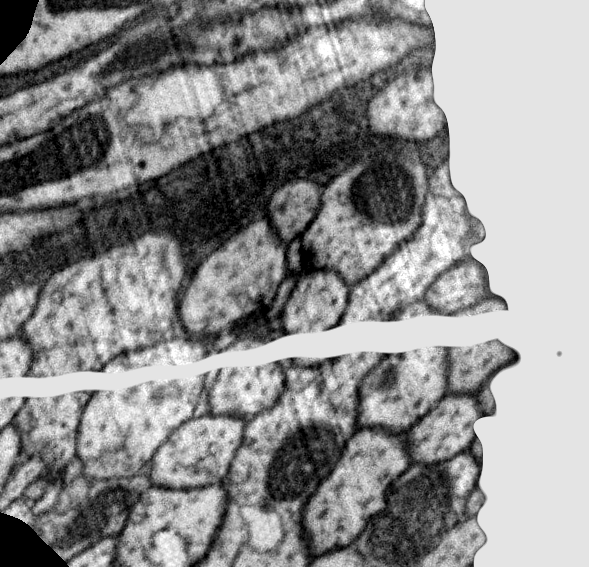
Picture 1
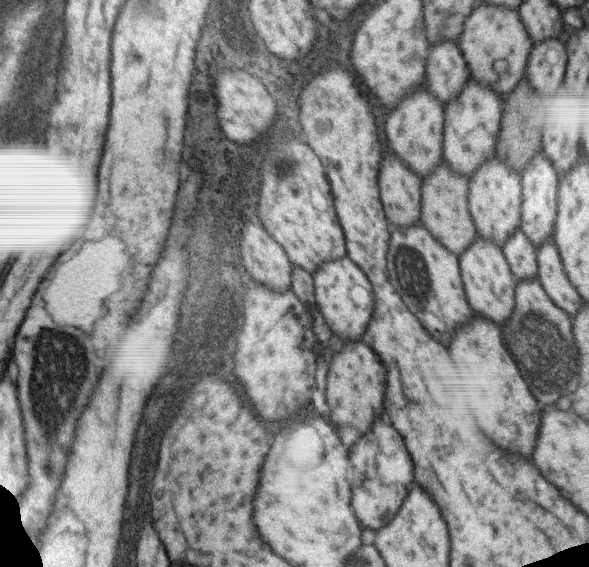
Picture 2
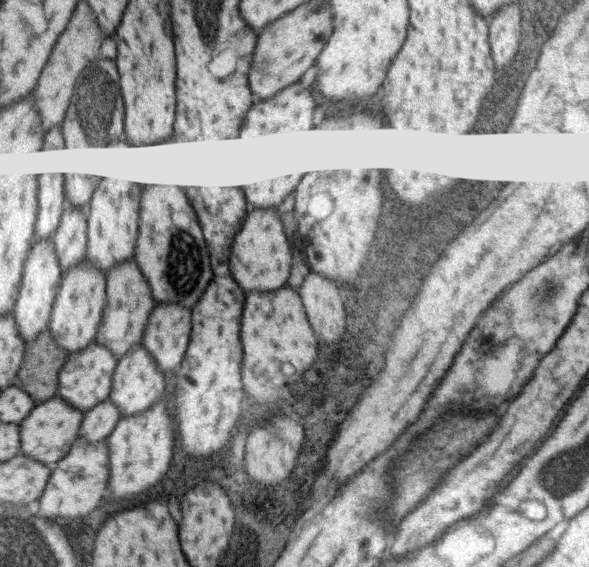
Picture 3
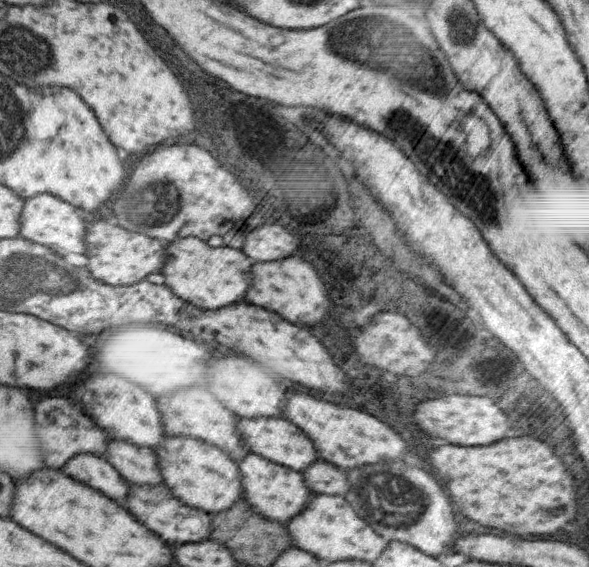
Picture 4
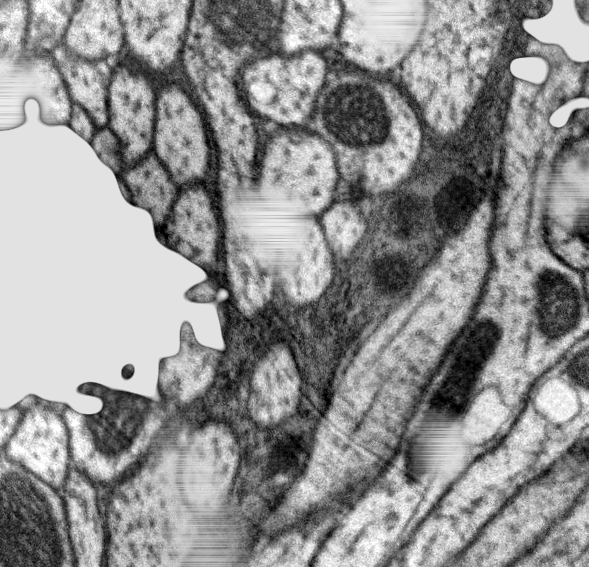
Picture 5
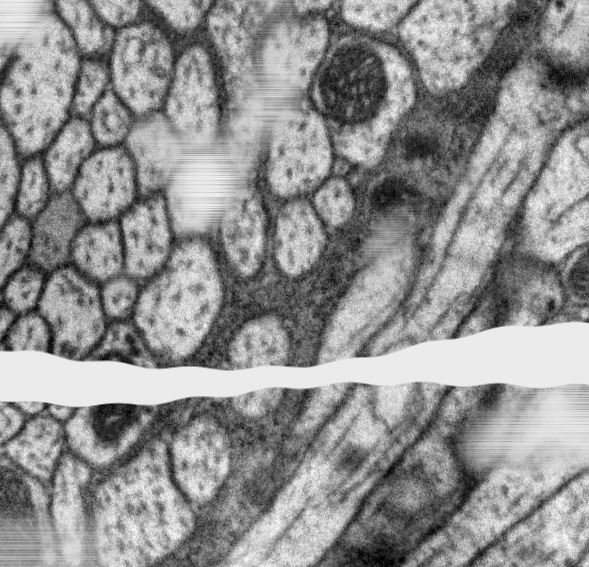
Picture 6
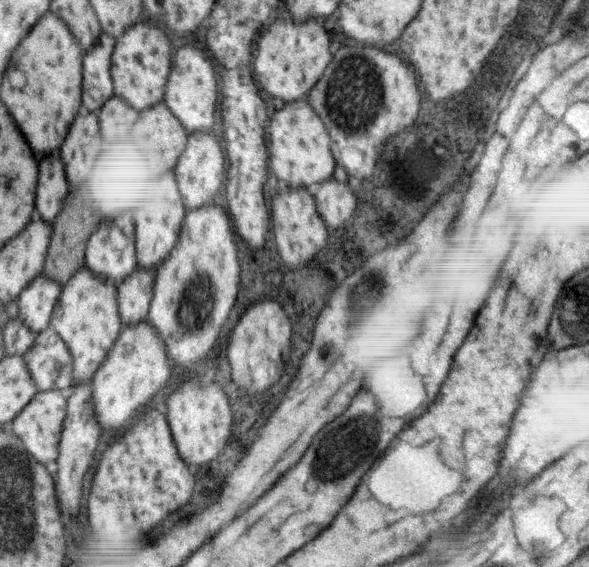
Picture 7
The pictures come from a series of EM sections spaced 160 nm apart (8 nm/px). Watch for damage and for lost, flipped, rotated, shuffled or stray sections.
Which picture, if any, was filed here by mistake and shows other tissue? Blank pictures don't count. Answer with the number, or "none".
none

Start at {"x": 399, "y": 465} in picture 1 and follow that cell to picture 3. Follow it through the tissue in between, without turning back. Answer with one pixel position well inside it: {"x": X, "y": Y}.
{"x": 146, "y": 66}

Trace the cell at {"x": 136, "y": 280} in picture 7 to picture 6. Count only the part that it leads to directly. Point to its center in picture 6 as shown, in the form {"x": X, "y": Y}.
{"x": 117, "y": 297}

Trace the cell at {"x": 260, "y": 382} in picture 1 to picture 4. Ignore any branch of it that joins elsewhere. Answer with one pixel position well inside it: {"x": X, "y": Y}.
{"x": 119, "y": 258}

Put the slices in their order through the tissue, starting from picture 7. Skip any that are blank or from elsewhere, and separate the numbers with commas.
7, 6, 5, 4, 3, 2, 1

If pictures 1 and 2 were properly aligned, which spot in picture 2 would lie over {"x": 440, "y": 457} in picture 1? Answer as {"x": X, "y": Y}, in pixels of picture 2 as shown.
{"x": 505, "y": 281}

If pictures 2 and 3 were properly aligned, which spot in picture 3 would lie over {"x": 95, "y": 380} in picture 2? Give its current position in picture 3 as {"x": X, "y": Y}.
{"x": 516, "y": 270}

